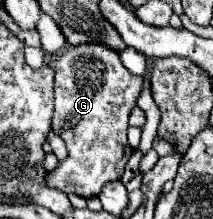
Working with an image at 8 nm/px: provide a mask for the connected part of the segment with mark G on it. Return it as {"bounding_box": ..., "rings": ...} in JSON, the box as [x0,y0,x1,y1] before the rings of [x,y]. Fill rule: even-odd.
{"bounding_box":[46,45,142,199],"rings":[[[78,45],[70,47],[48,65],[56,77],[56,101],[52,129],[64,139],[68,159],[46,175],[46,183],[64,193],[76,193],[90,199],[100,193],[108,181],[118,181],[132,155],[126,141],[128,117],[142,91],[142,77],[128,73],[120,61],[120,53],[106,45]]]}

